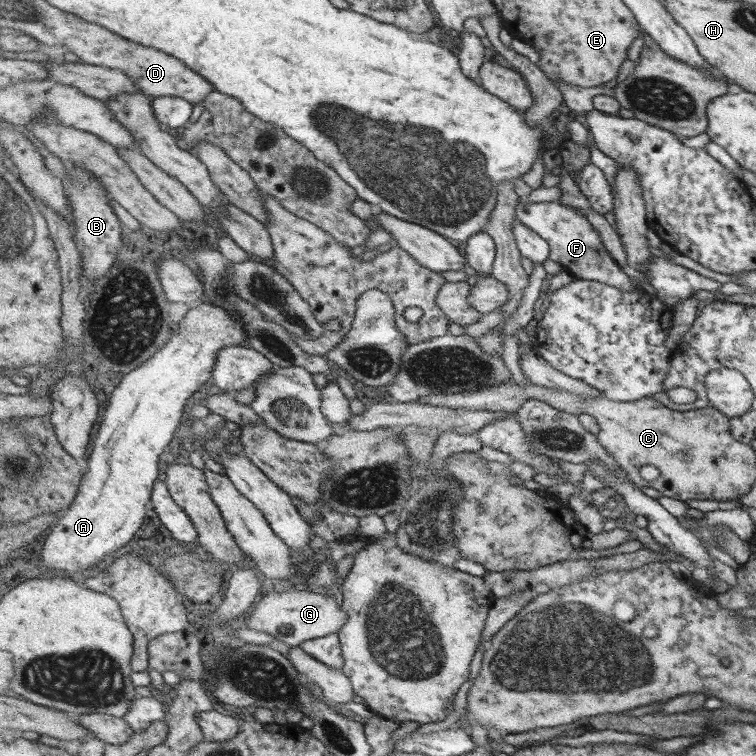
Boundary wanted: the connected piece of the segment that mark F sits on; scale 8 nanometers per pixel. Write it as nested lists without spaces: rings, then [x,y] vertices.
[[[555,201],[519,203],[516,208],[516,218],[548,242],[551,248],[549,258],[577,280],[598,281],[625,292],[637,290],[634,281],[617,266],[611,252],[605,248],[599,232],[591,226],[585,215],[581,215],[574,208],[575,206],[567,206]]]

